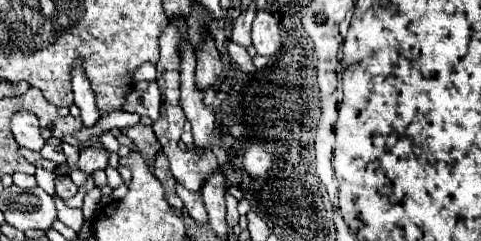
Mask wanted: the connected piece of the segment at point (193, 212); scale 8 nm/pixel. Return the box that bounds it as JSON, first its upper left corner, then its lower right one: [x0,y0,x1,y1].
[177,183,207,223]

